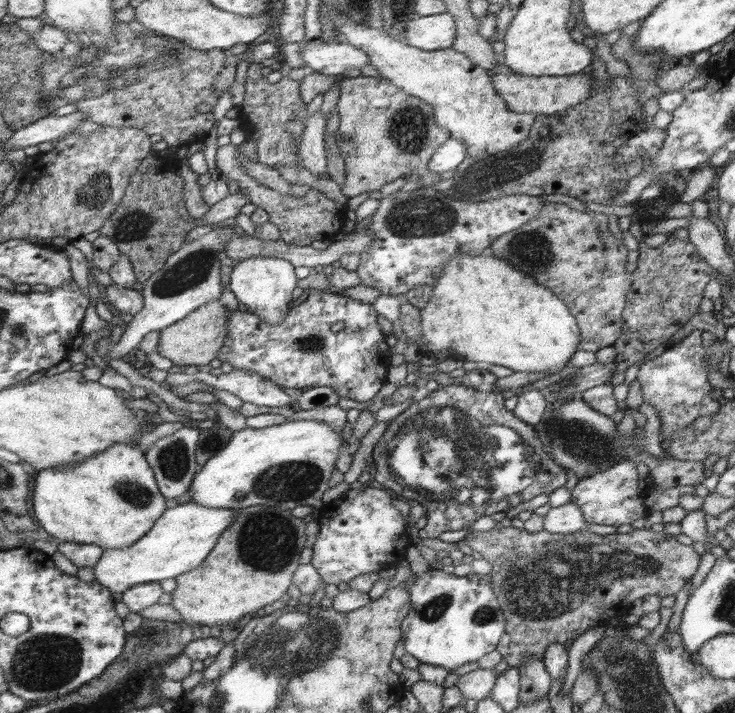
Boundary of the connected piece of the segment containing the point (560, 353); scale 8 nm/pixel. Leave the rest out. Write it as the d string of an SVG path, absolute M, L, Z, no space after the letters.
M488 245L482 253L454 255L434 284L428 303L420 310L420 341L417 345L428 361L440 352L454 354L454 360L476 362L481 366L506 366L513 372L557 373L578 350L580 326L569 312L567 303L530 274L492 253Z

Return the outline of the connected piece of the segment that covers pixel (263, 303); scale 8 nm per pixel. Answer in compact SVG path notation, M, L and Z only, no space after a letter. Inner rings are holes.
M257 256L247 258L243 261L237 261L232 272L230 272L230 290L234 292L238 302L242 302L244 306L248 307L248 312L256 314L263 318L263 321L274 325L274 323L280 323L288 315L288 302L294 297L294 290L298 286L298 278L294 274L294 266L288 259Z

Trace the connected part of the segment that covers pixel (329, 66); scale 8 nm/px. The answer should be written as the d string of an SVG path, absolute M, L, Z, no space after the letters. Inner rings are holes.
M335 40L306 41L304 46L300 46L298 56L302 58L307 71L328 77L343 74L352 68L360 70L369 63L367 55L362 50Z

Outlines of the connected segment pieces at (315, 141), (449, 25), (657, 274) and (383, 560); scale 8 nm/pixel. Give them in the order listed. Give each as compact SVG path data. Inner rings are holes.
M316 110L310 118L305 119L302 139L300 139L300 157L302 167L317 176L326 176L327 161L324 142L326 118L321 110Z
M446 12L434 16L416 17L408 21L404 41L420 50L447 50L458 37L458 22Z
M674 233L667 235L662 245L652 247L652 252L640 252L637 268L632 272L632 290L627 294L627 306L622 315L623 332L614 344L618 365L616 374L624 374L629 366L664 344L678 332L678 328L682 328L682 324L699 314L702 294L706 293L708 282L719 277L718 271L699 254L695 243L677 238ZM668 324L674 326L674 330L668 332Z
M367 487L348 489L332 502L324 503L320 510L317 523L320 525L320 534L314 544L314 555L311 564L315 566L317 574L325 585L348 583L360 574L370 574L392 568L394 562L404 559L404 552L408 547L408 538L404 530L404 522L400 511L392 506L392 499L384 488Z

